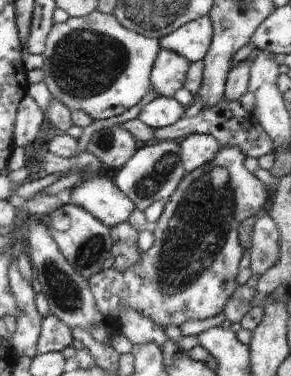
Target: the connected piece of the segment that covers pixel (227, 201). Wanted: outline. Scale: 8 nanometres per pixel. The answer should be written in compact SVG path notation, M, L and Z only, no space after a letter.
M223 146L211 162L183 176L161 218L151 227L155 243L135 266L125 272L103 269L87 280L99 312L116 321L123 308L135 308L163 331L187 320L223 313L229 296L239 286L236 278L244 254L238 240L239 224L270 204L267 187L247 171L245 160L239 146Z

